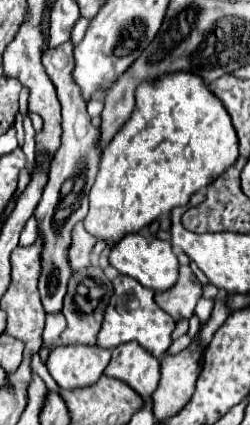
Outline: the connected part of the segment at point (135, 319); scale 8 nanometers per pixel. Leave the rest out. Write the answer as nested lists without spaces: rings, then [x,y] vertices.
[[[118,275],[114,281],[114,295],[110,299],[110,305],[106,307],[102,329],[98,333],[98,347],[114,349],[120,343],[138,341],[142,347],[146,347],[154,357],[162,357],[168,347],[172,345],[172,333],[176,329],[176,321],[162,311],[154,301],[154,291],[142,287],[136,279]]]

